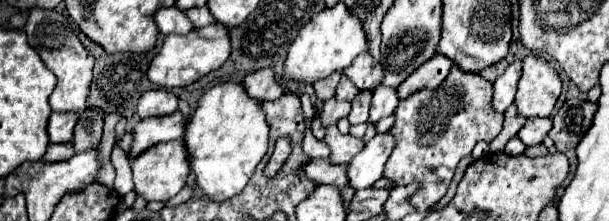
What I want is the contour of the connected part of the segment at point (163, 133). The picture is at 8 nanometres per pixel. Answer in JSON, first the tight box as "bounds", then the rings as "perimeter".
{"bounds":[127,112,185,158],"perimeter":[[[173,112],[171,116],[161,118],[145,118],[133,128],[133,142],[127,158],[137,158],[137,154],[155,146],[157,142],[177,140],[185,136],[185,120],[181,112]]]}

